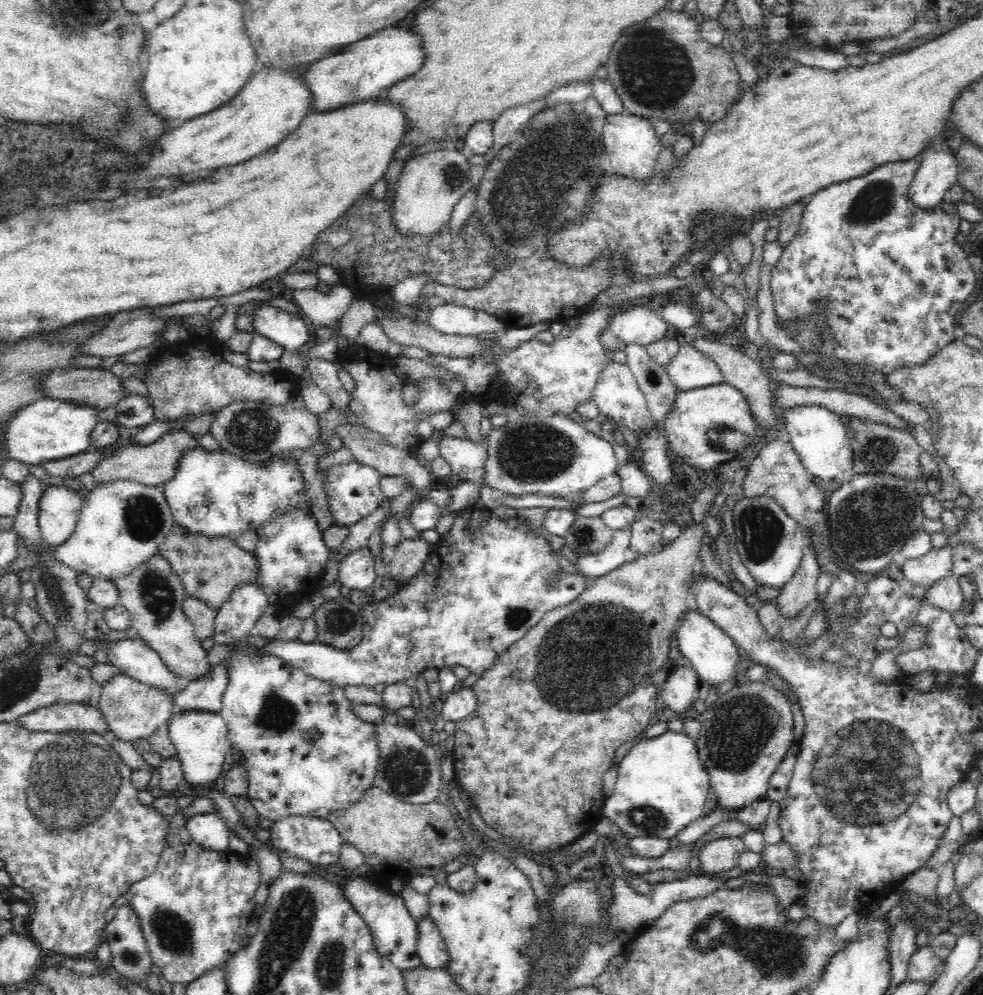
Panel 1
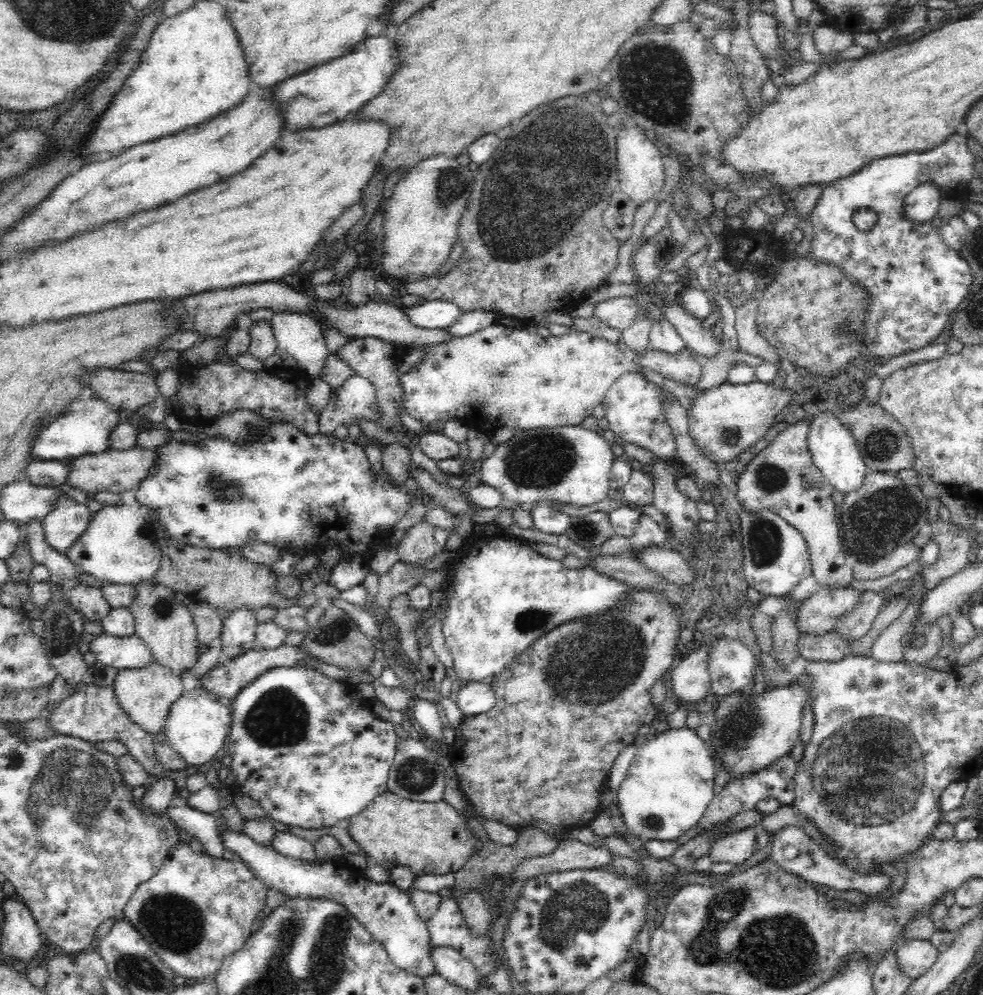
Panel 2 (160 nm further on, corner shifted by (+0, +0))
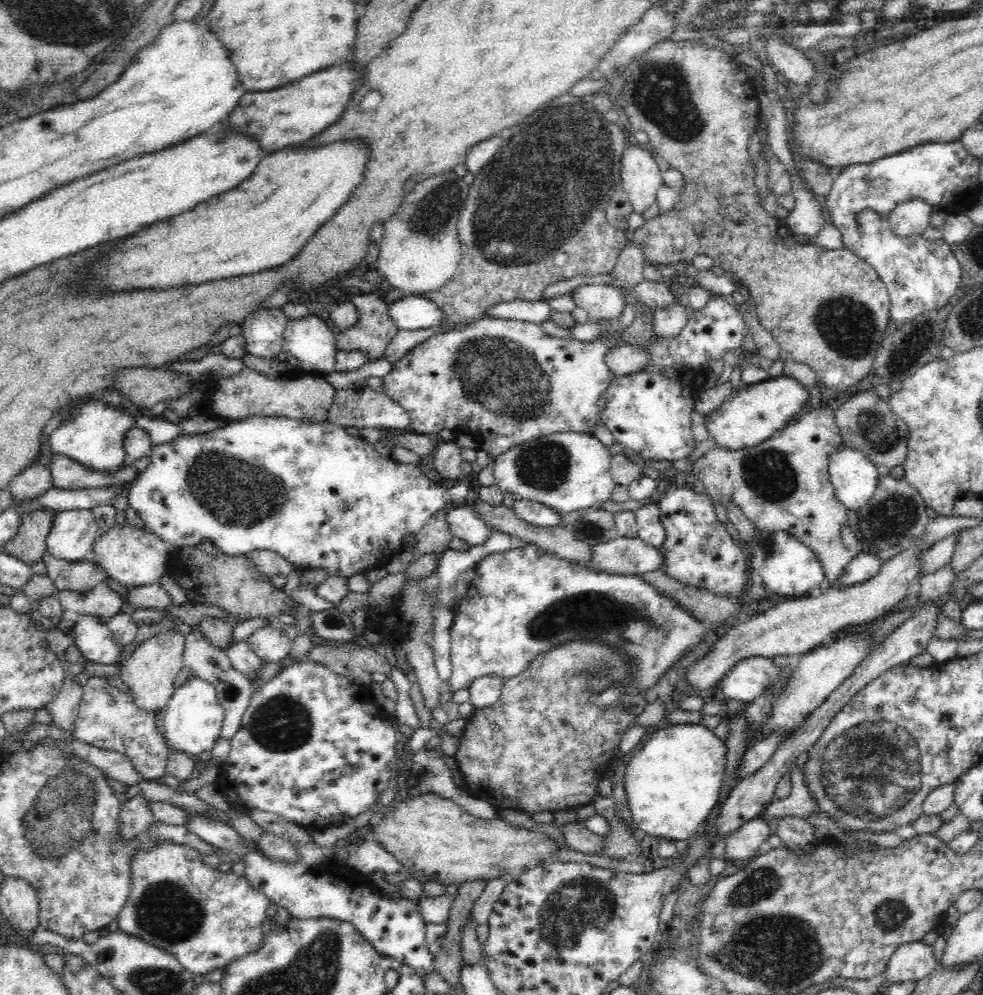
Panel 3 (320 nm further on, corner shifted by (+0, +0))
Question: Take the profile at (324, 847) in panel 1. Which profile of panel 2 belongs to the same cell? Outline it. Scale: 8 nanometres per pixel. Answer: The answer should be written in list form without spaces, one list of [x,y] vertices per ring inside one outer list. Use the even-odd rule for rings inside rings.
[[[220,832],[222,847],[234,853],[236,860],[245,864],[250,873],[262,881],[269,889],[277,890],[288,899],[330,899],[346,908],[362,926],[369,930],[391,956],[394,964],[425,979],[436,973],[431,957],[431,944],[425,920],[422,920],[412,904],[409,891],[404,891],[389,883],[375,883],[366,878],[358,878],[356,870],[343,863],[310,863],[290,858],[276,852],[272,847],[258,844],[246,833]]]

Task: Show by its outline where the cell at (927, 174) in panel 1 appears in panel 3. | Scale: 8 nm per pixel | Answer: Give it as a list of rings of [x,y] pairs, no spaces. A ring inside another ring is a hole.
[[[924,199],[909,200],[894,207],[887,220],[898,238],[913,237],[926,230],[930,214],[934,210]]]

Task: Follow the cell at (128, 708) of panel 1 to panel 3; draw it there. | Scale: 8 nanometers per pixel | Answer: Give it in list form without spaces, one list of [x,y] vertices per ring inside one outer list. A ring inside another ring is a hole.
[[[170,629],[154,632],[154,636],[138,644],[135,650],[120,664],[119,676],[128,688],[131,697],[138,708],[162,712],[167,705],[168,698],[175,690],[175,676],[185,666],[183,650],[185,649],[185,629]]]

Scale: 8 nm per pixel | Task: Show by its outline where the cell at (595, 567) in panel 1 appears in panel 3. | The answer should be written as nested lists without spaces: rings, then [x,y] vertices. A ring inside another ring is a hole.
[[[494,531],[494,534],[484,544],[471,546],[468,551],[459,551],[451,548],[446,549],[440,555],[438,566],[428,576],[416,576],[412,580],[406,580],[400,588],[397,596],[392,600],[389,614],[373,612],[368,605],[371,622],[367,629],[374,628],[375,632],[381,633],[383,641],[386,638],[394,638],[402,645],[402,653],[410,665],[410,670],[417,676],[417,682],[422,687],[424,704],[428,710],[439,706],[440,686],[442,686],[435,658],[433,655],[433,642],[438,628],[435,625],[434,613],[436,609],[452,611],[456,609],[458,599],[456,598],[456,582],[458,576],[464,573],[467,568],[476,567],[477,564],[488,554],[514,550],[514,547],[522,546],[525,542],[514,535],[501,531]]]

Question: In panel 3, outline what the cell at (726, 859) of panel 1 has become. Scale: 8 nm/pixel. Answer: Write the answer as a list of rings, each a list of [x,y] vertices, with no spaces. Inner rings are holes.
[[[756,816],[728,835],[725,854],[738,861],[743,861],[749,856],[756,857],[759,846],[771,835],[772,829],[768,825],[767,818]]]

